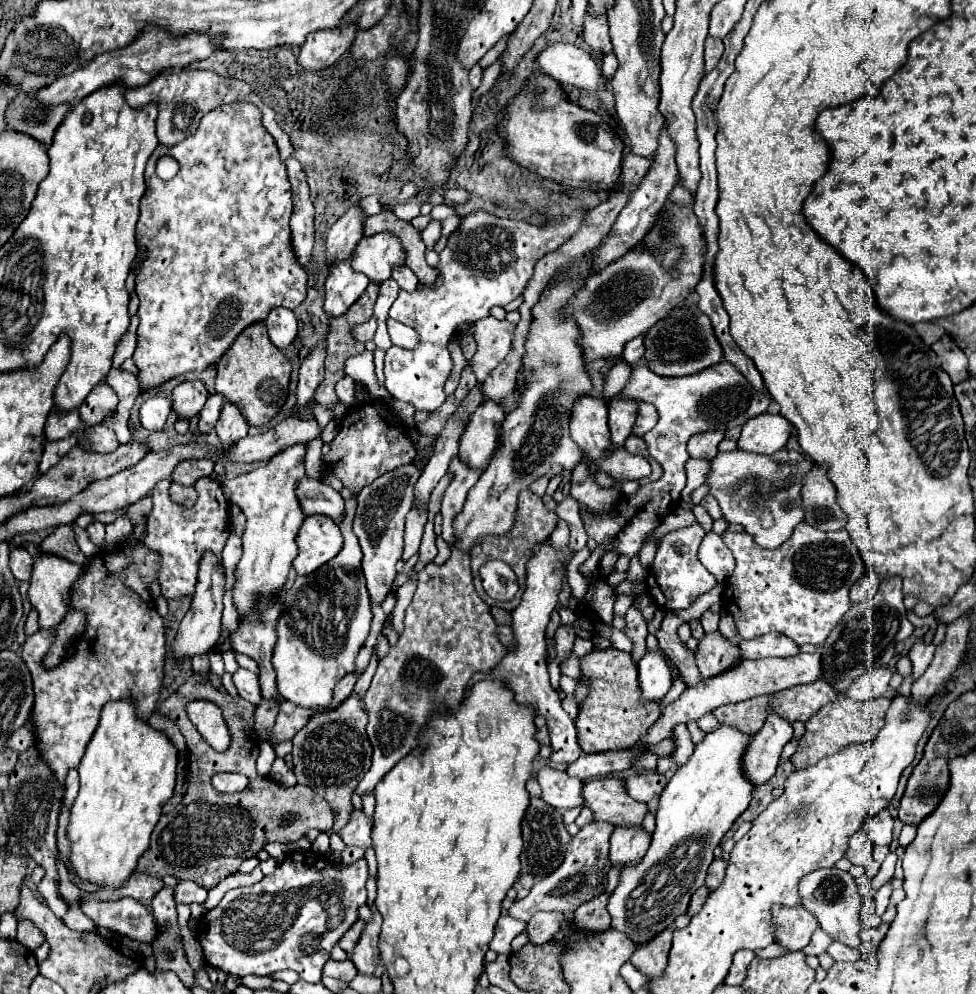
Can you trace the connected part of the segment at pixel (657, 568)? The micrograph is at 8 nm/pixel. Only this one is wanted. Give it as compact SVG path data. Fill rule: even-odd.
M700 524L682 528L682 530L674 530L662 538L660 548L656 550L656 558L650 568L652 576L646 578L646 584L648 584L650 596L658 602L658 606L662 606L668 612L690 608L702 594L710 592L716 586L716 578L698 560L698 546L700 546L704 534L706 532Z

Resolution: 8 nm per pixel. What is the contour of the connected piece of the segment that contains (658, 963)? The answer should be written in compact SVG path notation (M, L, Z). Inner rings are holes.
M666 928L666 932L658 934L654 940L650 940L650 944L640 946L634 956L630 958L630 962L634 966L638 966L648 978L660 976L662 968L666 968L666 960L668 960L668 952L672 946L672 928Z

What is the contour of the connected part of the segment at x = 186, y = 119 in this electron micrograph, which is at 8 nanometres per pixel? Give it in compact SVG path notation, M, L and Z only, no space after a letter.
M170 68L160 72L150 84L140 88L128 90L128 102L132 108L142 108L146 102L156 100L160 104L160 112L156 118L156 136L160 144L174 146L182 142L190 132L194 132L200 124L200 120L214 108L222 104L230 104L234 100L248 100L254 104L260 104L260 96L254 94L252 86L244 80L220 76L212 70L192 70L192 68Z

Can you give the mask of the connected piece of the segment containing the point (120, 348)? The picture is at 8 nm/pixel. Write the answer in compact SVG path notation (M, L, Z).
M134 316L132 322L130 322L130 326L128 326L128 330L126 330L126 334L122 336L122 340L116 346L114 360L112 360L112 368L120 368L122 362L132 356L132 352L136 348L136 328L138 328L138 318Z

